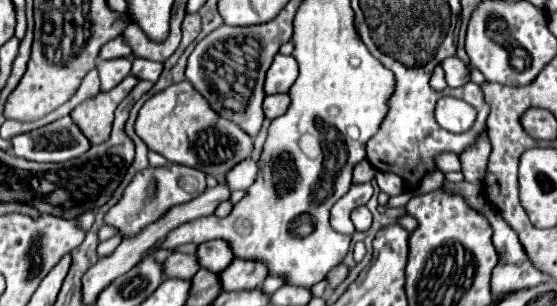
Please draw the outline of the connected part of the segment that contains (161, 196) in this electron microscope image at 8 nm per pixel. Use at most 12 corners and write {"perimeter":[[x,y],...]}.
{"perimeter":[[149,166],[105,222],[129,236],[205,192],[205,174]]}

